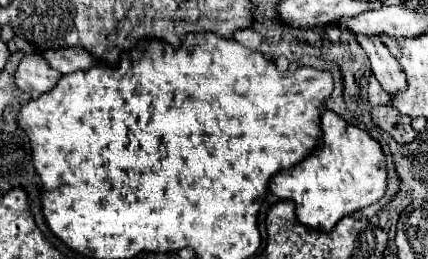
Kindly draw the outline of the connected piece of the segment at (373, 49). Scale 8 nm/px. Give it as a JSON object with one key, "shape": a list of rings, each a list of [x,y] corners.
{"shape":[[[356,38],[358,44],[366,50],[370,64],[372,64],[372,74],[380,82],[382,90],[394,98],[398,92],[406,90],[406,74],[400,68],[398,60],[388,52],[388,48],[378,40],[378,38]]]}

